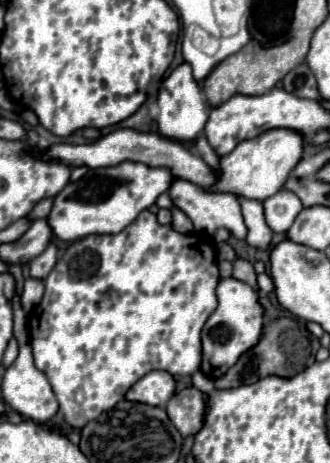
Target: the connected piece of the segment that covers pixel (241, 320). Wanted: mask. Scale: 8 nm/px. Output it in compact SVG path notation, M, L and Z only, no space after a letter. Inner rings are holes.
M226 278L220 280L216 296L218 308L202 328L202 368L200 368L212 380L226 374L238 362L244 350L256 346L256 342L260 342L260 334L264 328L264 308L260 304L258 292L252 286L236 278Z

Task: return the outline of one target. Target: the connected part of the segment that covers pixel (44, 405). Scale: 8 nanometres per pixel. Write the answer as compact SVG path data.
M22 326L22 332L20 332L20 328L16 328L16 336L18 336L18 344L20 344L20 354L18 354L16 362L4 374L2 398L10 408L20 412L24 418L30 418L34 422L48 422L58 412L58 400L56 400L56 396L54 396L54 392L50 388L50 382L48 382L46 374L40 372L34 366L32 350L30 350L30 338L24 332L24 326Z

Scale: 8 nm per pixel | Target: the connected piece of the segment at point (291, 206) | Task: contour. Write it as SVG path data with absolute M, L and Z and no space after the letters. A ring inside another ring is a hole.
M280 188L274 196L264 200L264 218L266 218L266 224L276 234L284 234L292 226L292 222L300 214L300 210L302 210L300 198L296 198L296 194L292 194L286 188Z

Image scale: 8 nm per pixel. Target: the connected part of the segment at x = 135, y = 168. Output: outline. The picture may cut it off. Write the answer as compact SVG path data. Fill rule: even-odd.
M120 162L120 166L88 170L88 174L78 182L68 182L68 186L56 194L54 208L48 222L54 236L66 242L90 234L118 234L122 232L142 210L150 208L160 194L164 194L174 176L168 168L154 168L140 162Z

